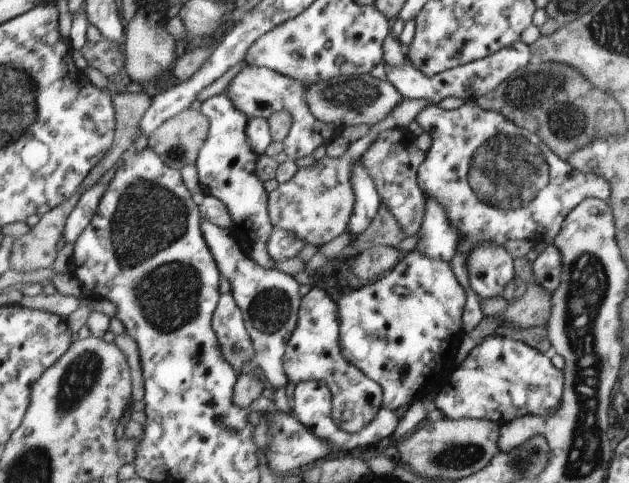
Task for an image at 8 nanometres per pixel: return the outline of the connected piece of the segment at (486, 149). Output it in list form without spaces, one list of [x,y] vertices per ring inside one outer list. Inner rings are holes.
[[[474,99],[466,100],[461,106],[459,106],[459,108],[453,110],[443,110],[442,108],[439,108],[438,104],[428,104],[424,110],[417,114],[413,121],[415,121],[425,132],[428,132],[432,140],[429,150],[425,153],[424,161],[419,165],[419,168],[417,168],[415,173],[417,186],[423,193],[424,197],[437,201],[440,205],[442,205],[442,207],[446,210],[446,219],[450,222],[450,225],[458,231],[458,236],[460,237],[458,240],[458,247],[455,247],[454,255],[451,257],[449,263],[451,270],[459,283],[459,286],[461,286],[465,293],[466,299],[464,302],[460,323],[463,333],[466,333],[469,332],[473,327],[476,327],[479,324],[479,321],[484,317],[483,313],[481,313],[481,308],[479,307],[480,296],[472,291],[470,278],[468,277],[468,264],[466,261],[468,260],[468,255],[474,250],[474,248],[479,247],[483,243],[503,244],[505,240],[511,239],[523,239],[531,242],[536,240],[538,247],[544,244],[549,244],[553,242],[554,236],[557,235],[563,227],[563,223],[565,223],[565,218],[569,212],[577,207],[583,199],[586,199],[587,197],[595,197],[606,202],[611,202],[612,193],[610,182],[605,180],[602,176],[596,174],[589,173],[587,175],[579,172],[567,161],[555,156],[555,153],[551,152],[551,149],[535,133],[514,125],[500,112],[479,108],[479,105],[474,101]]]

